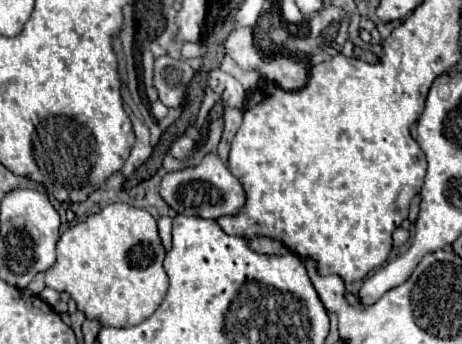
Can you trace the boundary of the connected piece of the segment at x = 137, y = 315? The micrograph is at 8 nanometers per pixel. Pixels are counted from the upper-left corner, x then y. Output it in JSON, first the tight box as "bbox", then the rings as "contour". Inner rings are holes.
{"bbox":[45,203,169,327],"contour":[[[111,203],[101,213],[69,227],[57,243],[57,261],[45,273],[47,287],[55,291],[67,291],[77,301],[77,307],[87,319],[99,319],[103,327],[131,327],[147,319],[163,301],[169,279],[163,271],[165,249],[157,233],[157,221],[145,209],[131,207],[127,203]]]}

